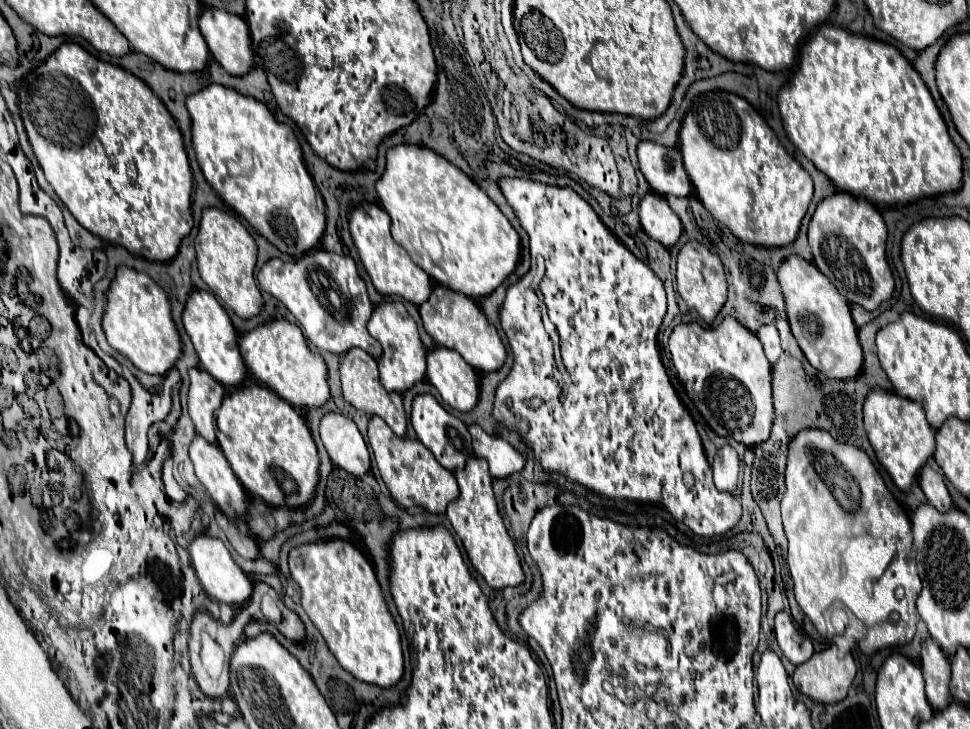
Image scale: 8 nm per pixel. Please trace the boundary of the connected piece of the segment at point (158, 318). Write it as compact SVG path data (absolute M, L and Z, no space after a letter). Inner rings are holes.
M131 267L117 269L107 289L107 305L101 327L107 343L145 373L165 375L181 355L181 339L173 325L165 291L149 275Z

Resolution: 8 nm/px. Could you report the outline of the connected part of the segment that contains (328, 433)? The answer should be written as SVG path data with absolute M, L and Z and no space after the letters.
M327 413L321 419L321 441L331 461L353 473L365 475L369 471L369 451L357 425L341 413Z

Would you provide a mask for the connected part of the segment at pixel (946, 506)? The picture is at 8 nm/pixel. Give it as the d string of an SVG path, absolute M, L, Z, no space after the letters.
M925 465L921 469L921 475L919 475L919 485L923 487L925 495L927 495L927 501L941 513L949 511L953 501L951 501L951 495L947 491L947 485L945 481L941 479L941 475L937 471L933 471L929 465Z

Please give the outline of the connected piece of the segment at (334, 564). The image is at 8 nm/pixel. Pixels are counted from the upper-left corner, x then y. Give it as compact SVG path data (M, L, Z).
M345 539L305 543L289 553L289 569L301 589L307 617L321 631L339 665L363 683L395 685L403 677L401 635L367 557Z

